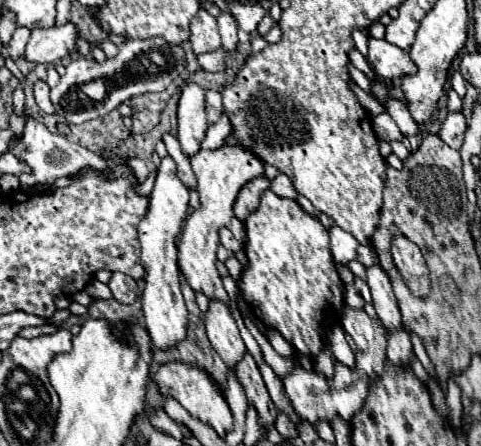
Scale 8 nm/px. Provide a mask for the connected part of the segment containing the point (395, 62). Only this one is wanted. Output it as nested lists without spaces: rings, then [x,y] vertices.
[[[369,38],[365,62],[377,76],[383,76],[385,80],[415,72],[415,64],[409,60],[409,54],[385,40]]]

